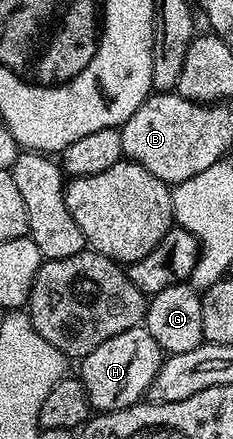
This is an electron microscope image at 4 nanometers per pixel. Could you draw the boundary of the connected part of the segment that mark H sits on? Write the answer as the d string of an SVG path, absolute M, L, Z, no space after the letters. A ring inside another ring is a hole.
M143 326L122 330L122 334L106 338L102 346L94 346L94 350L90 350L90 354L79 361L78 378L84 384L89 405L101 413L117 412L141 403L154 382L164 357L165 353L160 351L158 342L154 342L154 334L150 334Z

